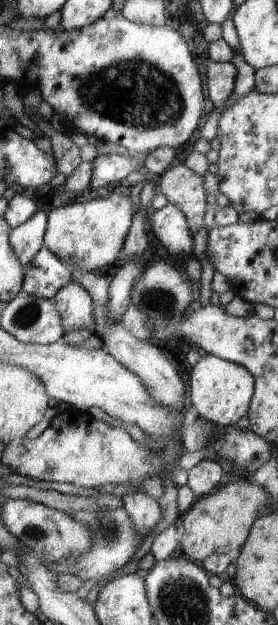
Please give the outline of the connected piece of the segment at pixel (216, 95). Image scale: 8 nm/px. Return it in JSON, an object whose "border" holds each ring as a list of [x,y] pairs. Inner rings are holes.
{"border":[[[210,62],[206,65],[207,93],[213,107],[223,107],[228,103],[227,97],[235,91],[233,63]]]}

